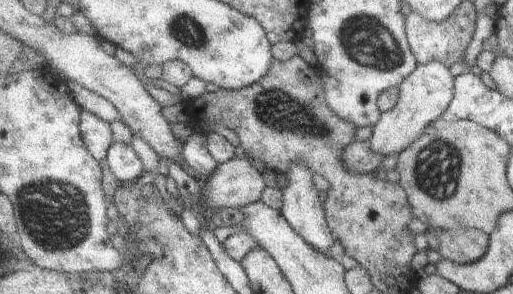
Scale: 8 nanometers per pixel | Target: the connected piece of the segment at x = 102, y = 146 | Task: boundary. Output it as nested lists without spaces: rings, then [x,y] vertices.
[[[83,111],[80,126],[82,139],[90,153],[93,153],[98,161],[104,161],[108,149],[115,142],[111,123],[89,111]]]

